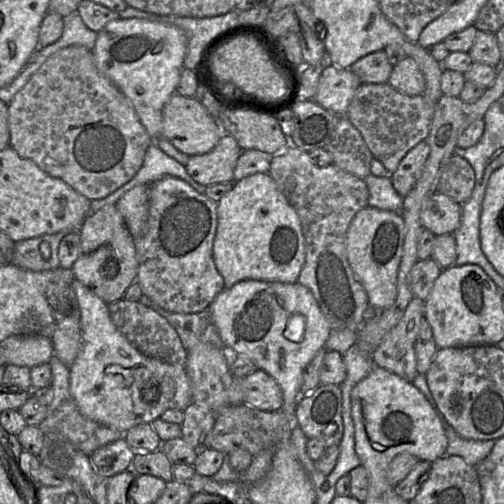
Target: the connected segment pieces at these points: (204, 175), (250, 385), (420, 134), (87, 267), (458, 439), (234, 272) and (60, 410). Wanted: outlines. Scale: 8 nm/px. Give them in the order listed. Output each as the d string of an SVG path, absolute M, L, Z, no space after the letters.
M223 133L212 151L191 156L185 168L195 182L205 187L230 182L242 151L231 135Z
M257 369L242 380L244 402L262 411L280 410L282 391L275 379L262 369Z
M387 83L361 84L352 98L345 116L359 130L373 156L389 173L397 169L402 158L429 134L437 103L422 95L409 96Z
M106 205L90 214L80 230L81 254L70 268L75 280L100 297L105 303L112 304L124 296L125 291L136 282L138 258L134 238L116 205Z
M439 413L441 419L443 420L443 423L444 423L444 428L445 428L445 433L446 433L446 436L447 436L447 440L448 440L448 445L447 445L447 448L446 448L446 451L445 451L445 455L453 455L453 456L459 456L461 457L467 464L469 465L472 465L472 466L475 466L479 461L483 460L484 458L486 458L494 444L495 444L495 441L496 440L474 440L474 439L465 439L461 436L459 436L457 434L457 432L450 426L448 425L444 419L442 418L441 414Z
M256 173L235 182L217 205L218 224L213 259L224 279L225 288L244 280L296 283L305 262L305 238L295 209L277 187L269 173Z
M54 355L48 364L50 365L52 374L50 387L53 390L53 400L48 405L46 418L38 425L43 434L46 432L58 432L87 456L90 456L96 449L123 437L123 433L118 430L109 428L82 415L70 394L70 368Z

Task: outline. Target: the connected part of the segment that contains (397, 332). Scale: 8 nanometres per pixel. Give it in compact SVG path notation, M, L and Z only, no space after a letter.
M413 297L403 317L371 354L374 366L384 368L406 381L417 376L414 344L424 316L424 301Z

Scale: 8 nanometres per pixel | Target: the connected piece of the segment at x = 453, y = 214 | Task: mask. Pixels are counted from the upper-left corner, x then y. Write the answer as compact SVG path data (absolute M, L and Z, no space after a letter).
M434 192L423 203L420 222L436 236L453 234L461 220L461 205L451 197Z

